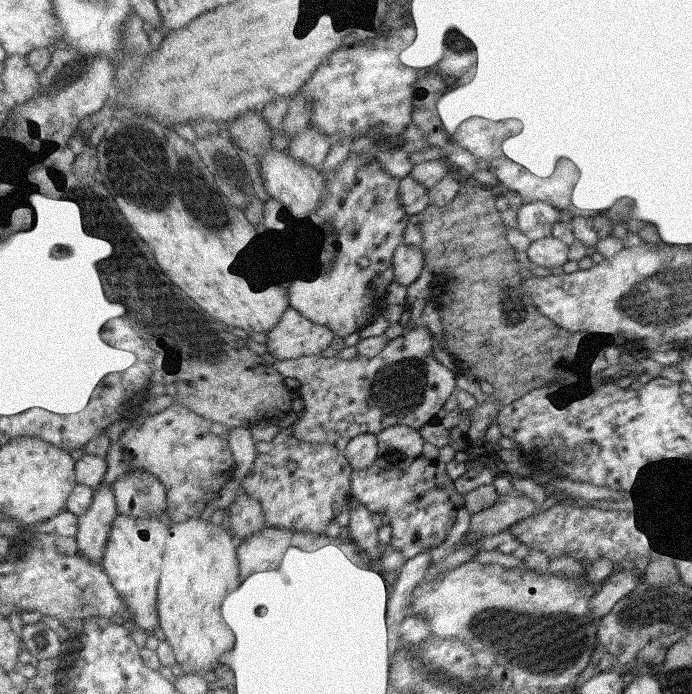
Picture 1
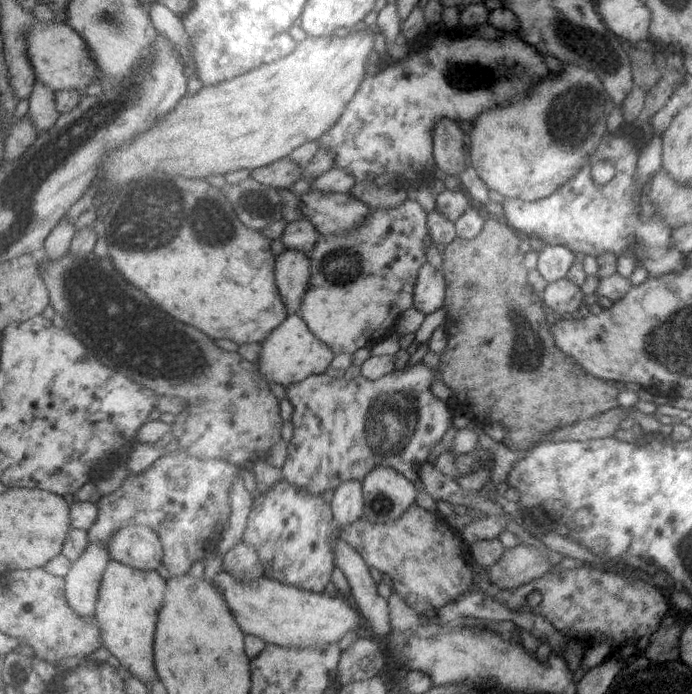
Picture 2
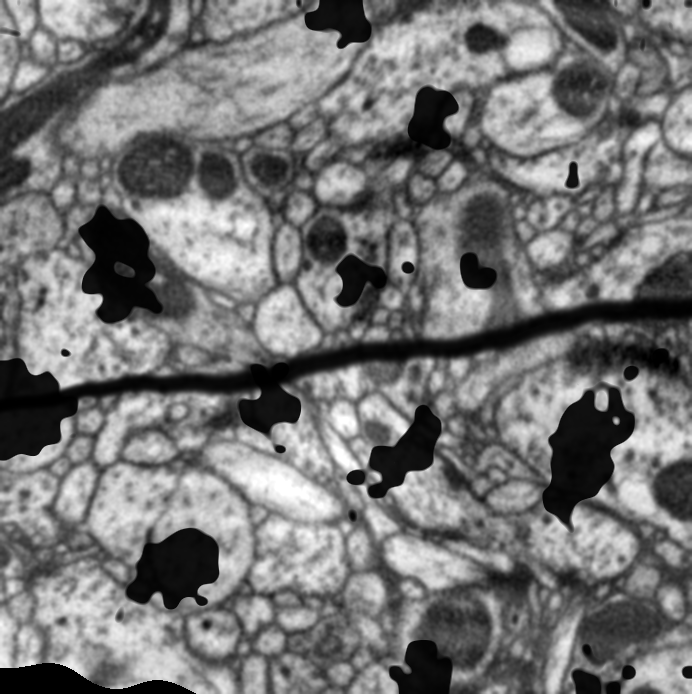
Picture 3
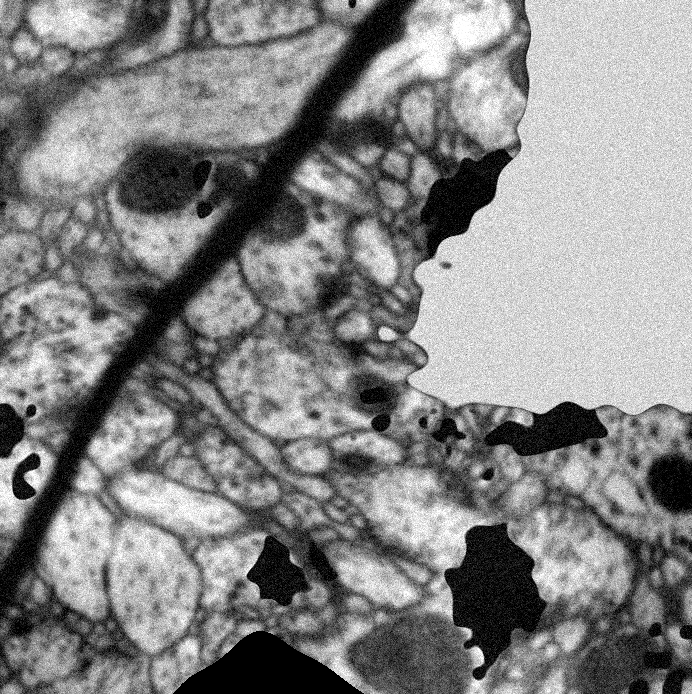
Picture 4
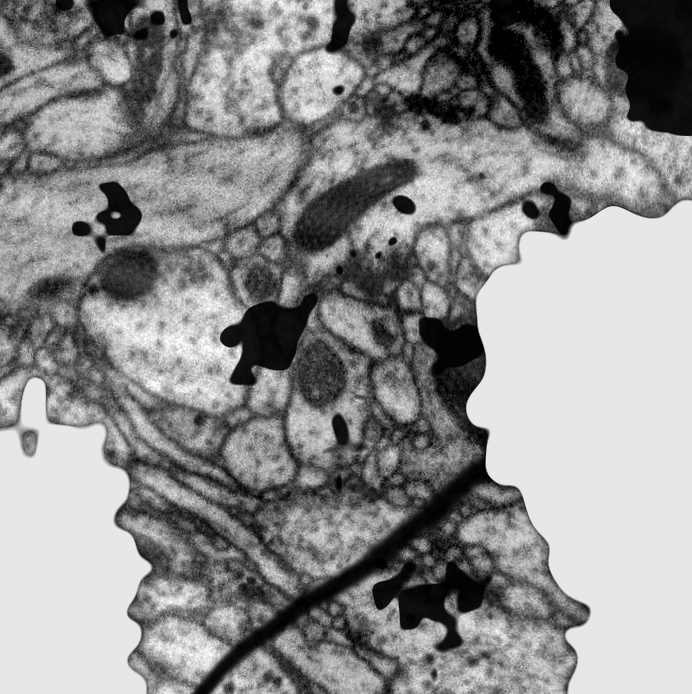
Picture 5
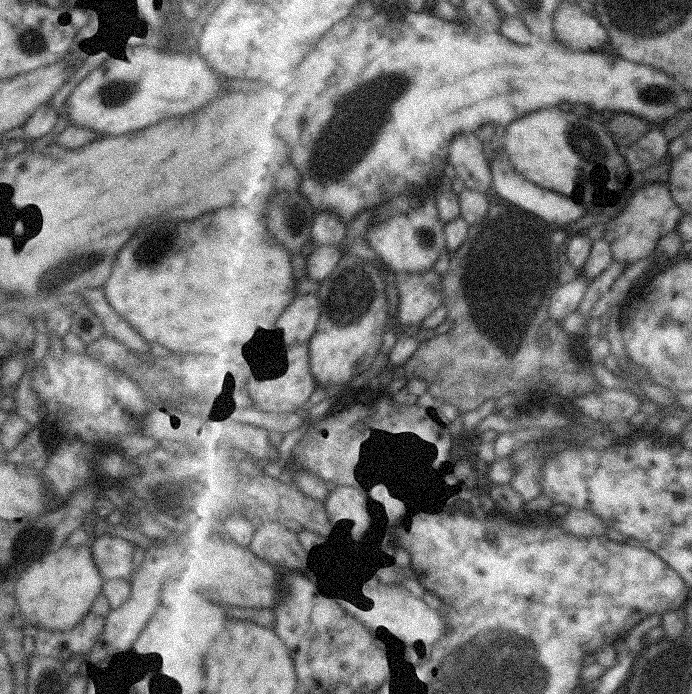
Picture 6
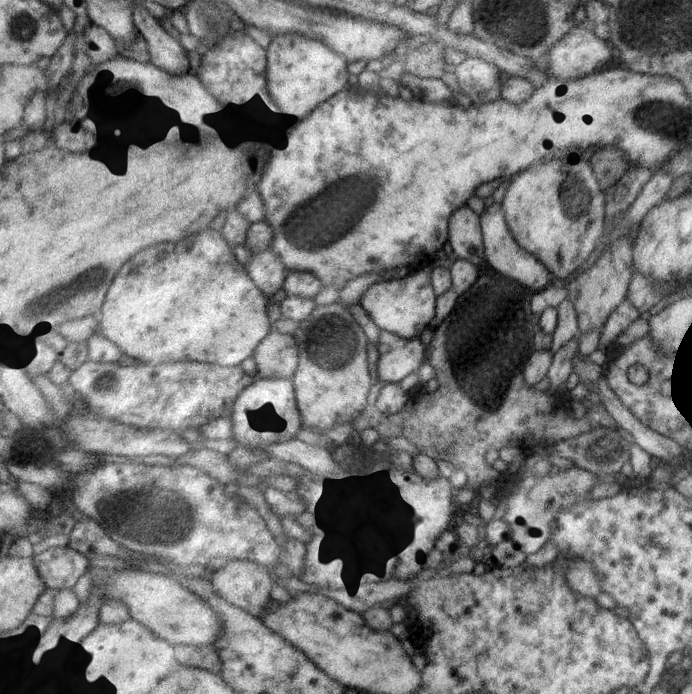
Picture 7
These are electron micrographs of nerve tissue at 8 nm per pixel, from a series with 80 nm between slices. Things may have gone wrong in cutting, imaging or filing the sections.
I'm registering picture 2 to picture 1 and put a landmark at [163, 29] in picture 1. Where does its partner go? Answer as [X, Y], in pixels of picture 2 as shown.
[202, 84]

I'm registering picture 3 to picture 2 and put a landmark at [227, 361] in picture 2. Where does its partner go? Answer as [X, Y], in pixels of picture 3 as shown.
[228, 321]

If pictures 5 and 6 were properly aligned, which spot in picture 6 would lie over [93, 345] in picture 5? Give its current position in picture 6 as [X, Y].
[118, 318]

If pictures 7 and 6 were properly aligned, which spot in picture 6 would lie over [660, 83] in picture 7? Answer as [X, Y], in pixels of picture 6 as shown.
[656, 67]

